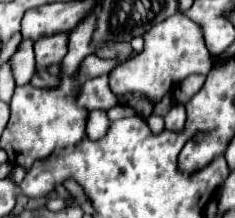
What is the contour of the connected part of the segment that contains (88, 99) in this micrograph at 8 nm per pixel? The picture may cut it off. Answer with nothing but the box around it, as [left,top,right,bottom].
[79,73,117,111]

